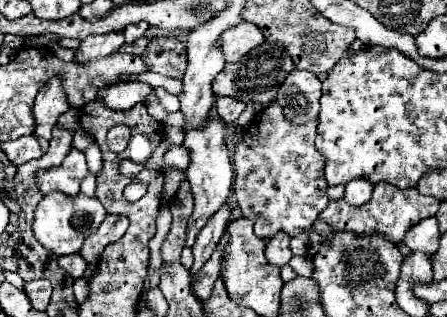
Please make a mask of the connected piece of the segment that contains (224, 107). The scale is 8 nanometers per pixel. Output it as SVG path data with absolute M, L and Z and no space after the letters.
M218 96L216 98L216 110L218 110L218 116L226 122L226 124L232 124L240 112L246 108L244 102L236 100L236 98L228 98L228 96Z

